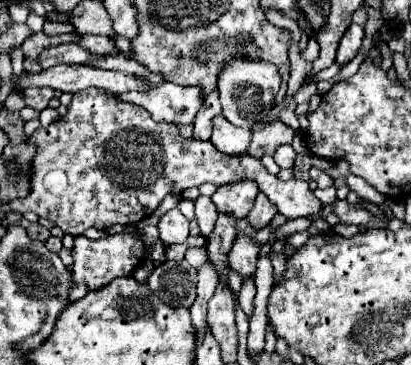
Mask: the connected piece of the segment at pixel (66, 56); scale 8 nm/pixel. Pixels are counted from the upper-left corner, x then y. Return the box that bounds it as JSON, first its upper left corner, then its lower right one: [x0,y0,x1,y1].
[39,44,95,70]

